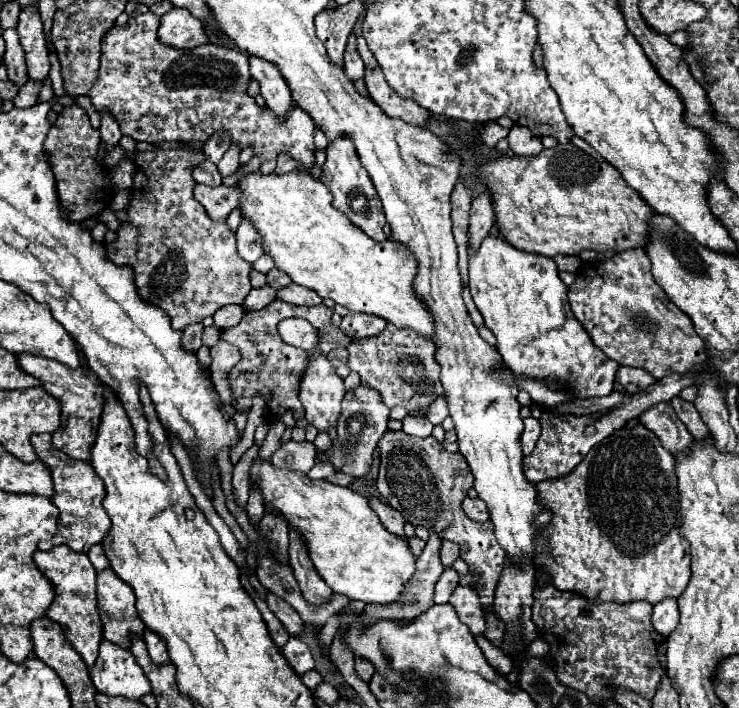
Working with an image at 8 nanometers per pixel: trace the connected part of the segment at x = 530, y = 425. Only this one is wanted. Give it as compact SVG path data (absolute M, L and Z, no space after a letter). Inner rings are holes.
M525 418L525 430L521 434L521 448L523 448L523 454L531 454L535 444L537 444L537 438L539 438L539 432L541 432L541 424L539 420L535 418Z

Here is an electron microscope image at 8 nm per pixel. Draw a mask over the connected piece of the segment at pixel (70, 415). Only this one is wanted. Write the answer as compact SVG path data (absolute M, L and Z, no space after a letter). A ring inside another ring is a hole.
M29 352L17 354L17 362L21 364L21 370L37 380L41 380L41 388L55 396L55 400L61 404L61 426L57 432L53 432L53 448L63 450L67 456L75 460L89 462L89 450L93 446L93 440L97 438L97 426L103 410L103 392L105 386L99 382L99 378L91 370L71 370L65 364L43 358L43 356L33 356Z

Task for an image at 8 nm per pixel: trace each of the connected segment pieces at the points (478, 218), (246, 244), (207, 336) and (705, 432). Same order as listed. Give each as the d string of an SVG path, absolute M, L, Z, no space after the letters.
M483 192L479 198L473 200L471 210L469 210L469 248L477 250L481 246L481 240L487 238L489 230L493 228L493 204L489 192Z
M241 220L241 226L237 230L237 252L245 262L255 262L259 256L263 256L261 238L253 230L253 226L247 220Z
M215 325L205 327L202 335L203 344L210 349L213 348L217 341L220 339L221 332L222 330L220 328L217 328Z
M675 396L671 400L671 404L673 404L677 416L685 422L687 430L693 434L693 438L699 438L701 440L701 438L707 438L709 436L709 428L703 424L703 420L701 420L701 416L699 416L699 412L695 410L693 404L681 400L679 396Z

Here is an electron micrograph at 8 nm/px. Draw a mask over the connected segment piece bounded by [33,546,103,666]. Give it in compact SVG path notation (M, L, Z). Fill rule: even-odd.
M53 546L49 552L37 550L33 556L33 562L37 564L39 572L47 576L47 580L53 584L55 598L51 606L47 608L47 618L61 624L63 634L73 644L73 648L81 654L87 666L93 666L99 654L99 642L103 640L101 630L101 618L97 610L97 594L95 594L95 568L89 562L87 554L77 554L69 546Z

